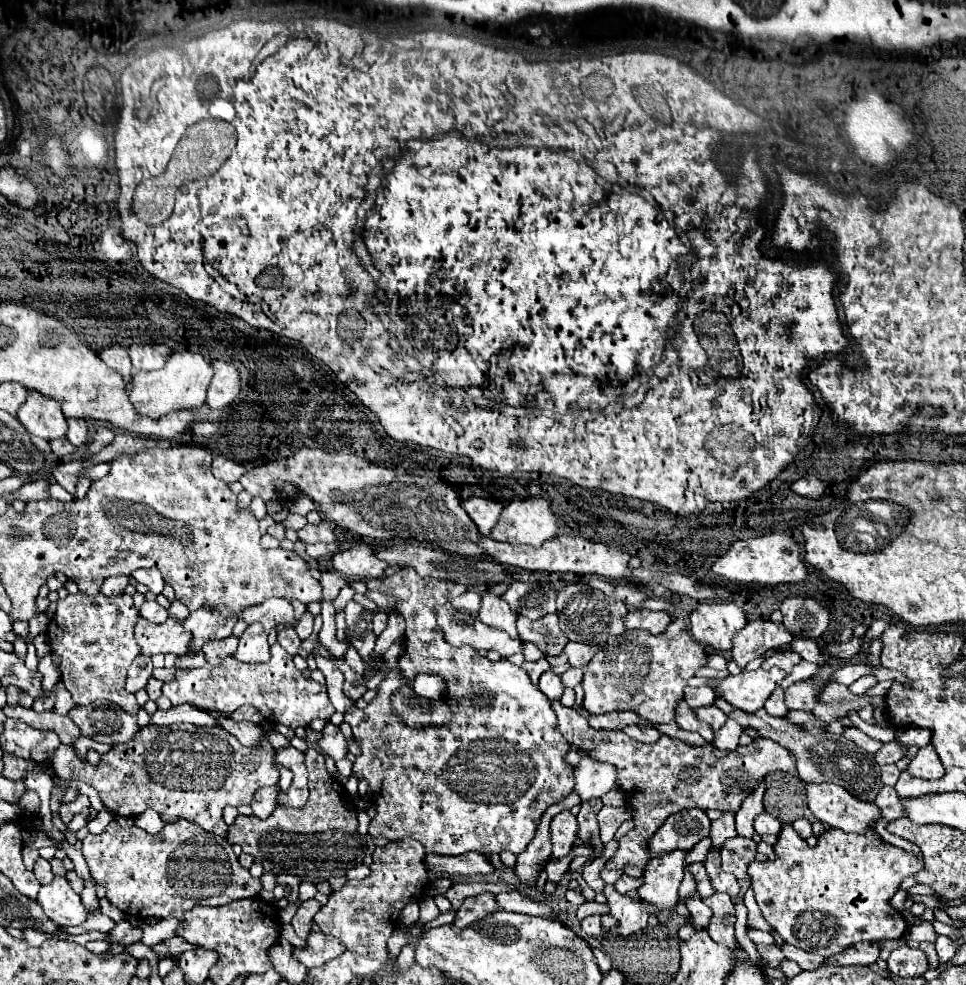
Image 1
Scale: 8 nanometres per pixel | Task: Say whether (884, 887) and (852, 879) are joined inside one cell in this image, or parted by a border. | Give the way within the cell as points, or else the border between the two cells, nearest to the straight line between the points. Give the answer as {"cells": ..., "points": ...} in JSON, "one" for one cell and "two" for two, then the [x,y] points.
{"cells":"one","points":[[860,875]]}

